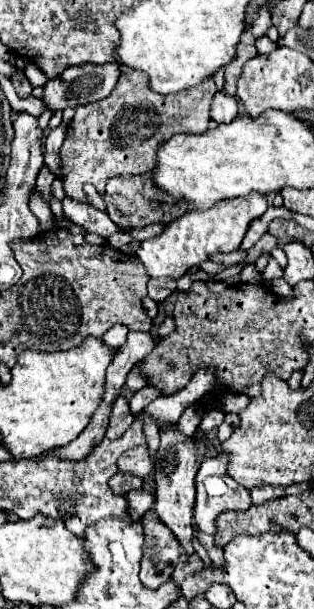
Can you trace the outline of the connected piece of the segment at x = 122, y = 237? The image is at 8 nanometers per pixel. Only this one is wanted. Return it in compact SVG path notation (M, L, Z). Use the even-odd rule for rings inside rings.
M121 229L120 232L110 236L107 241L112 247L120 249L125 244L132 243L135 239L130 236L129 230L125 231Z

